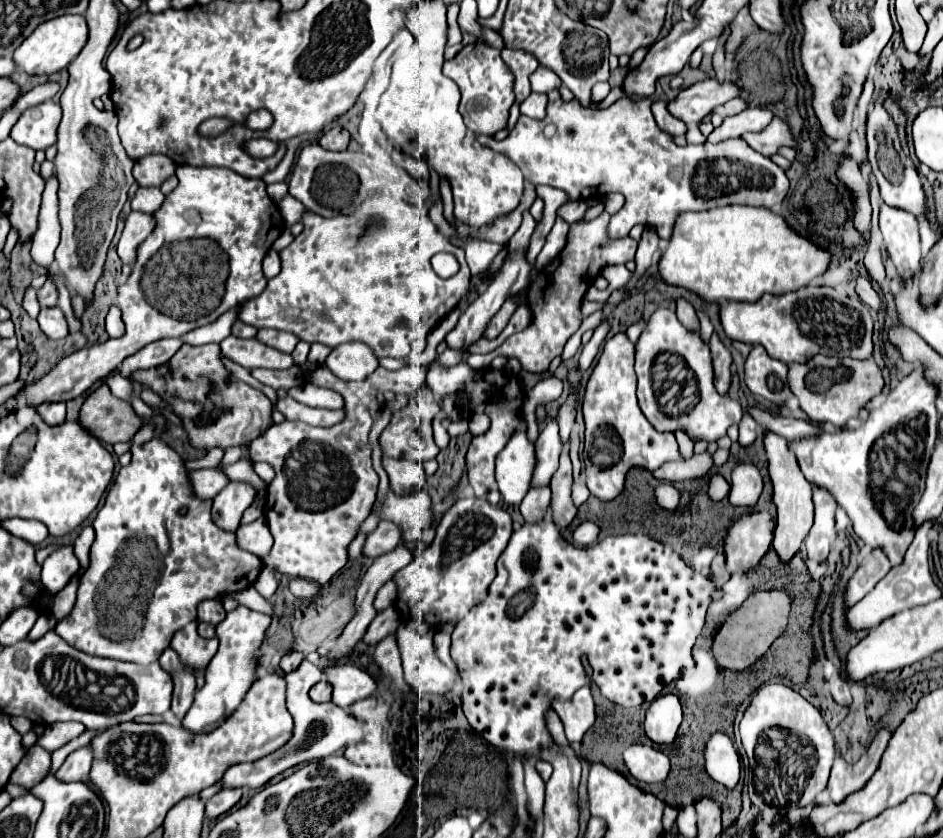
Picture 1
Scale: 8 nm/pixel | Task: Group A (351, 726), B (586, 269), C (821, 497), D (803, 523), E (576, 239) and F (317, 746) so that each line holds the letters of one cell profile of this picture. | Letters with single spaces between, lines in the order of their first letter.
A F
B E
C
D

